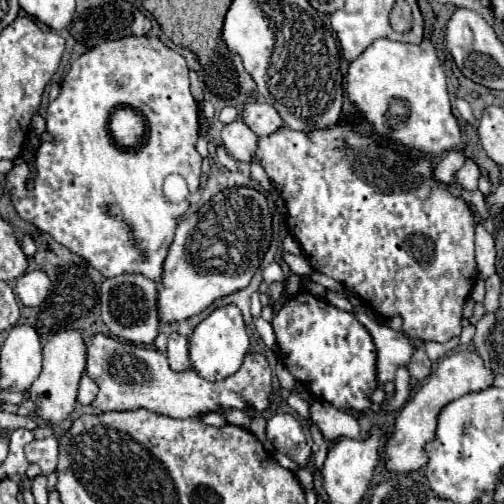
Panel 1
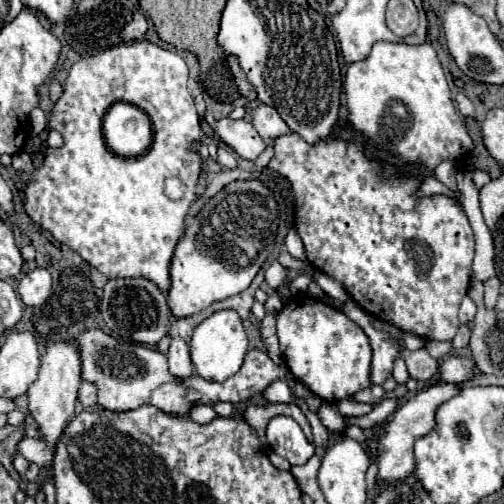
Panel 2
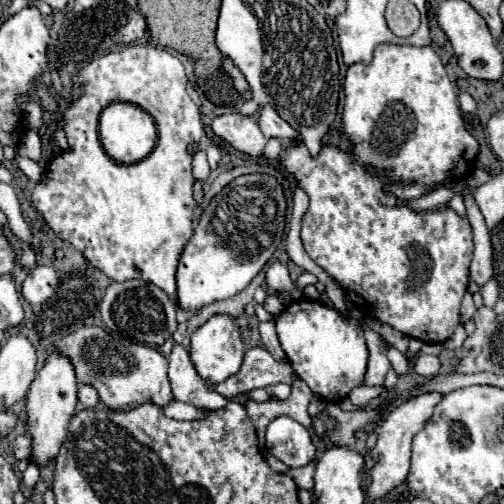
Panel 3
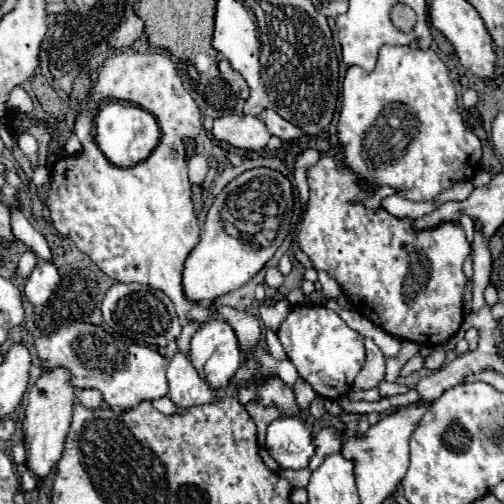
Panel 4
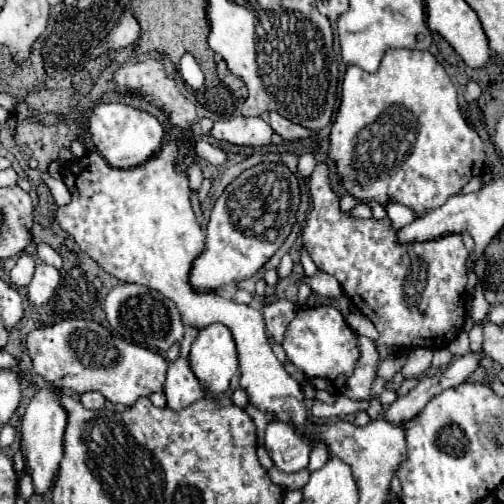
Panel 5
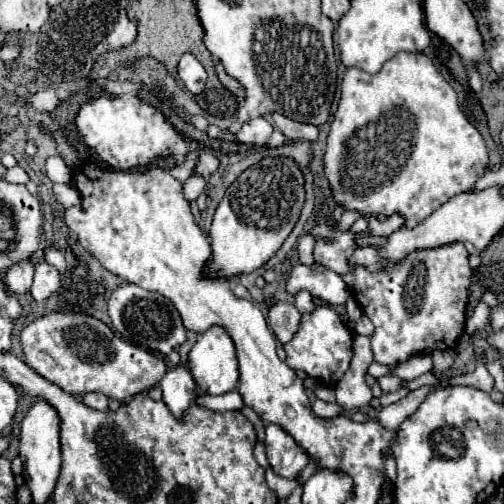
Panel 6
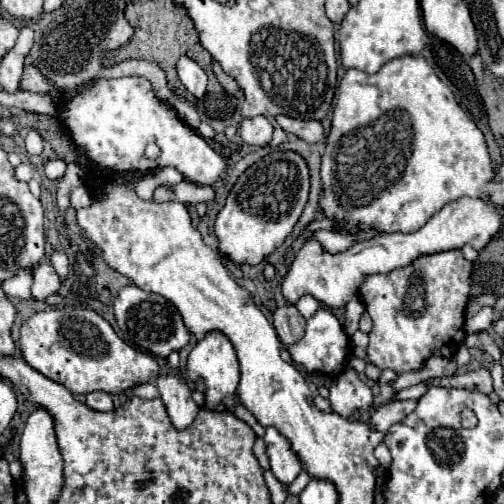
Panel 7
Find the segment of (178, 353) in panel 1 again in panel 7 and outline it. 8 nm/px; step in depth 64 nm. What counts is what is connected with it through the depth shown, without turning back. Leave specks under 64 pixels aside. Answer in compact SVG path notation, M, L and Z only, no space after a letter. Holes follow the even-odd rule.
M168 374L168 376L160 376L156 380L156 386L160 390L160 398L168 410L168 416L174 428L176 430L188 428L194 422L200 406L190 398L190 388L186 380L180 376Z

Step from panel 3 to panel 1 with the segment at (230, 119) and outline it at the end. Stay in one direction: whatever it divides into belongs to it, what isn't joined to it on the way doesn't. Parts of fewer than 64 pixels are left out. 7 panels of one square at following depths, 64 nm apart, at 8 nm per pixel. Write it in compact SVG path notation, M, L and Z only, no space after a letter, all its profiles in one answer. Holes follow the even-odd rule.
M242 120L224 124L222 142L224 142L228 154L240 162L252 162L254 152L258 148L258 136Z

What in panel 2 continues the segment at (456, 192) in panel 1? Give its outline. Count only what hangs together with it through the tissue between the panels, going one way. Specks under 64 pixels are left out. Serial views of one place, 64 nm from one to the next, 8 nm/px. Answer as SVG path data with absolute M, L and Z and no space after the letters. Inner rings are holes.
M431 176L423 180L416 194L418 197L431 196L434 194L444 194L451 198L454 197L454 193L450 189L446 188L444 184Z

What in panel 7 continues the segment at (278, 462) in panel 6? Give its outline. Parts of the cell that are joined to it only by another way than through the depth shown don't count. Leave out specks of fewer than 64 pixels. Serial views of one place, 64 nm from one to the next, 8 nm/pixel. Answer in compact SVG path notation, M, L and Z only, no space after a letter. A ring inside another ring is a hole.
M272 426L266 428L264 442L266 442L266 454L270 458L272 474L282 484L290 484L302 470L302 464L300 464L298 456L290 448L290 442Z

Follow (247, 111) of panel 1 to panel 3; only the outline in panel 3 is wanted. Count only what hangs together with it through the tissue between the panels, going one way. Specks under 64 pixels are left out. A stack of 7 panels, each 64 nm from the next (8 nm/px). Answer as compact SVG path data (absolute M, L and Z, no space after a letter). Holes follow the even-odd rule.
M272 106L260 108L258 124L260 124L264 136L268 136L268 138L280 138L280 140L288 138L288 140L292 140L292 138L298 136L298 132L286 120L282 120Z

